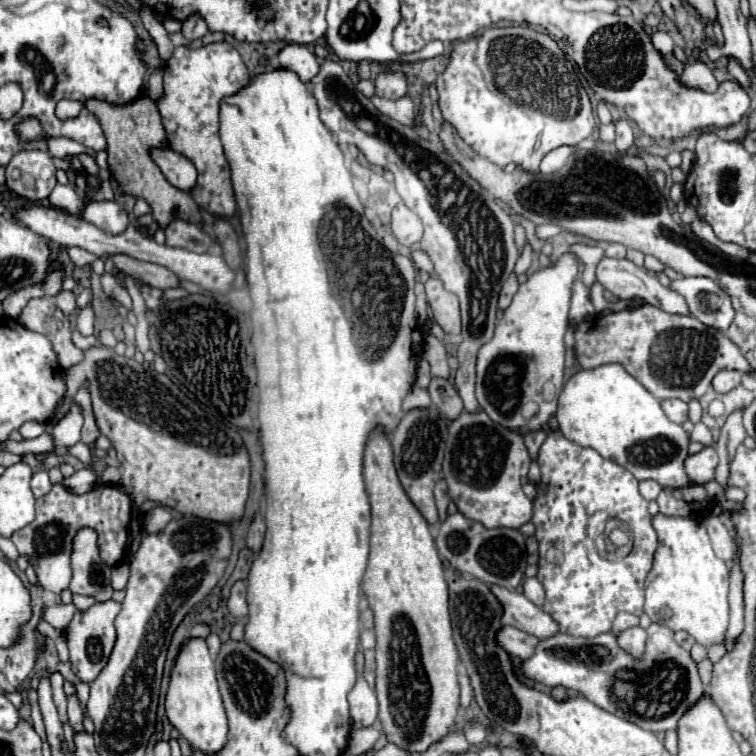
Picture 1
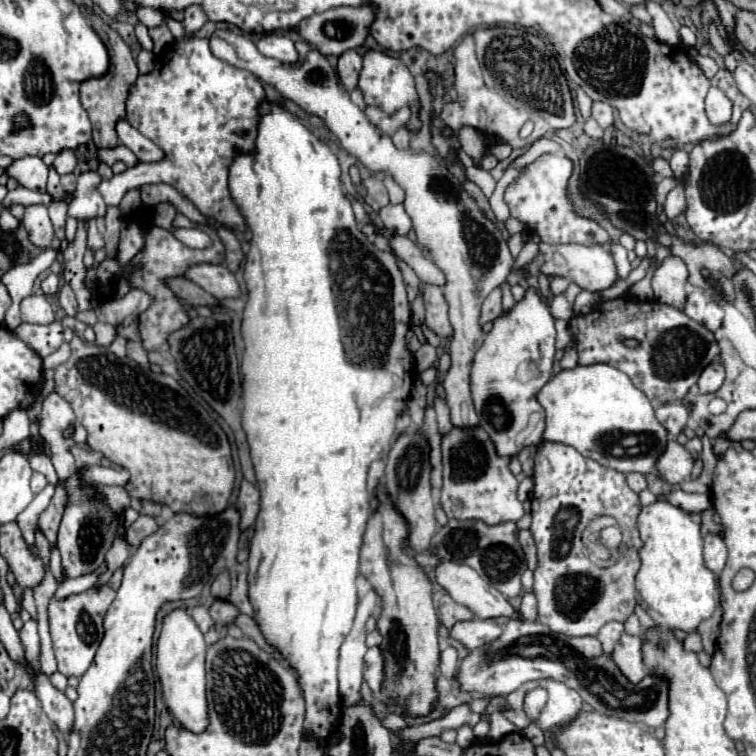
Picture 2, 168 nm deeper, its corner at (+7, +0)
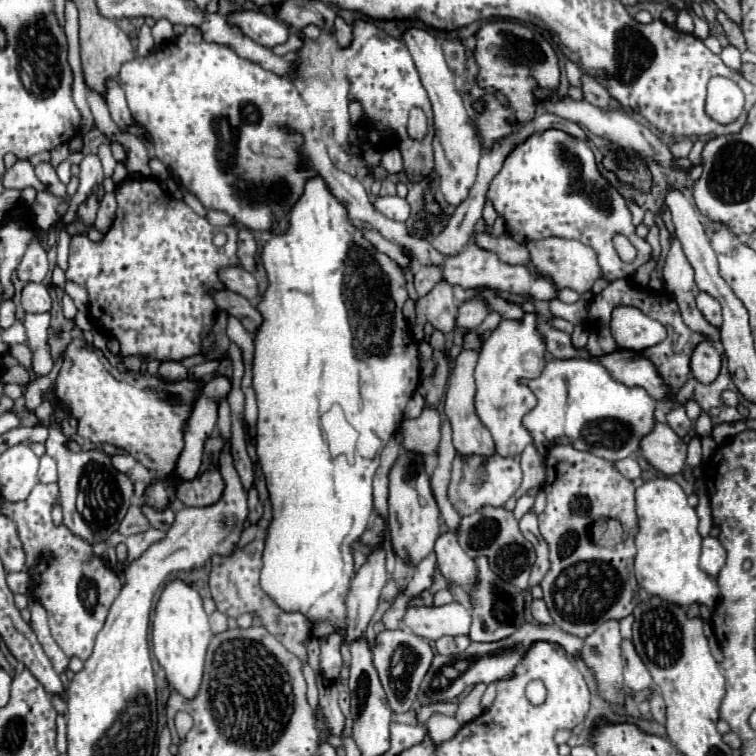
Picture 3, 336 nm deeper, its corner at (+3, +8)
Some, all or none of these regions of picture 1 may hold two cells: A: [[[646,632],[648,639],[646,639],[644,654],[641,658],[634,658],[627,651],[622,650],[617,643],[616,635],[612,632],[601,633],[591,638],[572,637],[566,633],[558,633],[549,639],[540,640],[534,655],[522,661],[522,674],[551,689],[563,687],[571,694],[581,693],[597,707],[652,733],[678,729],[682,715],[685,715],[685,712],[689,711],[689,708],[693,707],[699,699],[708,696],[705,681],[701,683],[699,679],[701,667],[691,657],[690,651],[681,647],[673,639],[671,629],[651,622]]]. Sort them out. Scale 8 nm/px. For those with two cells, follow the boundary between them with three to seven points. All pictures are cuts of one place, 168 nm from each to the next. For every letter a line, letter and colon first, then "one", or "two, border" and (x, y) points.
A: one

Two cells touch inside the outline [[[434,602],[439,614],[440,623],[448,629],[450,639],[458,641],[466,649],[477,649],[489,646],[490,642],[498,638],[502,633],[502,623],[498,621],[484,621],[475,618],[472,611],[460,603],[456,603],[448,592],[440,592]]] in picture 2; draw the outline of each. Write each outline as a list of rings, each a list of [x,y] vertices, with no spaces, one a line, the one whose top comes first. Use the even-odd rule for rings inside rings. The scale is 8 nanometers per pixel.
[[[440,592],[442,595],[436,595],[434,602],[436,610],[439,614],[440,623],[443,624],[448,630],[454,626],[454,623],[462,622],[462,620],[475,619],[472,611],[460,603],[456,603],[448,592]]]
[[[469,619],[454,623],[448,630],[450,639],[458,641],[466,649],[477,649],[489,646],[490,642],[498,638],[502,633],[502,623],[498,621],[484,621],[484,619]]]

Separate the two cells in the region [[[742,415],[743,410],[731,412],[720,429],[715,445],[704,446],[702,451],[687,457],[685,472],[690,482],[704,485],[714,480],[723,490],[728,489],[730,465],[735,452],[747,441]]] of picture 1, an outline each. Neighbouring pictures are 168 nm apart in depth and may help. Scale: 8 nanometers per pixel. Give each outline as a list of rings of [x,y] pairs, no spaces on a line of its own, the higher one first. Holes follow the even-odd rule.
[[[743,410],[730,413],[723,427],[720,429],[714,449],[718,453],[718,464],[715,470],[714,481],[721,485],[723,490],[728,489],[730,465],[739,445],[747,441],[745,426],[742,423]]]
[[[704,446],[702,451],[687,457],[685,472],[690,482],[704,485],[714,480],[715,470],[718,464],[718,453],[712,446]]]

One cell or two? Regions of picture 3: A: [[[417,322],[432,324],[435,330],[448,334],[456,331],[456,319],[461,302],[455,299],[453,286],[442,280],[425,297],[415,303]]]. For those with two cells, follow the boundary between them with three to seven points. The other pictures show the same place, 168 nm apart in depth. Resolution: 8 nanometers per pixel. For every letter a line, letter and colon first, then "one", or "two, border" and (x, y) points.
A: one

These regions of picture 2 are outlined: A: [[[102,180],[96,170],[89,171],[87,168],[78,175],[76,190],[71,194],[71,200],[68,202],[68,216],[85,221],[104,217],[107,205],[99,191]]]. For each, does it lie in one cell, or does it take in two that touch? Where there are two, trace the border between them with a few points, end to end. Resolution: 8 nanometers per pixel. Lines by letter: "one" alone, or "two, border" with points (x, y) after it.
A: one

